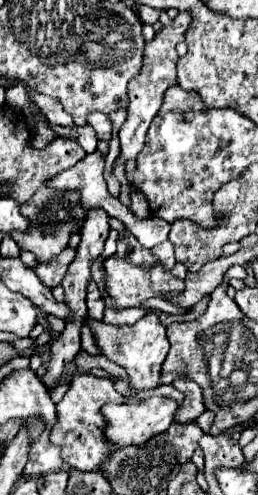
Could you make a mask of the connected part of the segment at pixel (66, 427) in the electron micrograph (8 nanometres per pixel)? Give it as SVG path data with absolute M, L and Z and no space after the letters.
M78 374L72 378L68 392L58 402L58 422L52 428L50 440L62 448L62 460L82 472L96 472L102 462L106 462L116 450L116 444L108 444L106 440L106 418L100 408L108 402L126 402L120 392L116 392L114 382L110 378L96 378L90 374Z

